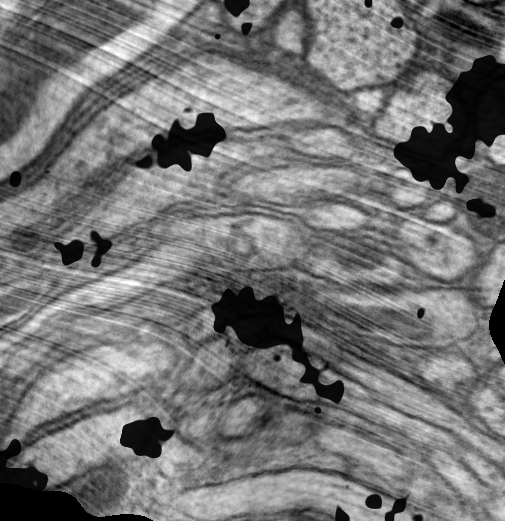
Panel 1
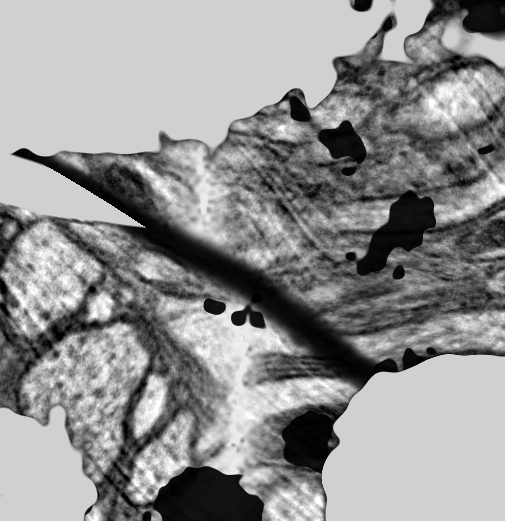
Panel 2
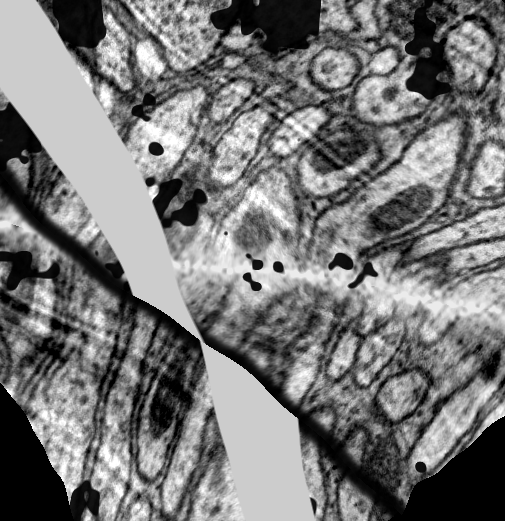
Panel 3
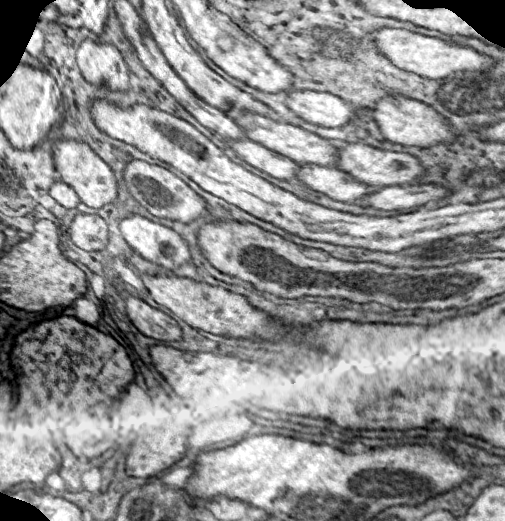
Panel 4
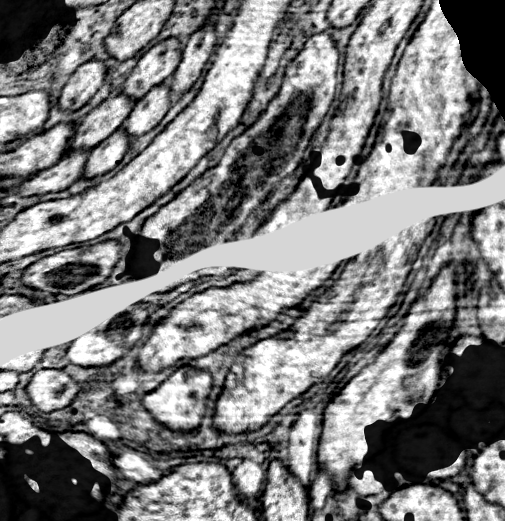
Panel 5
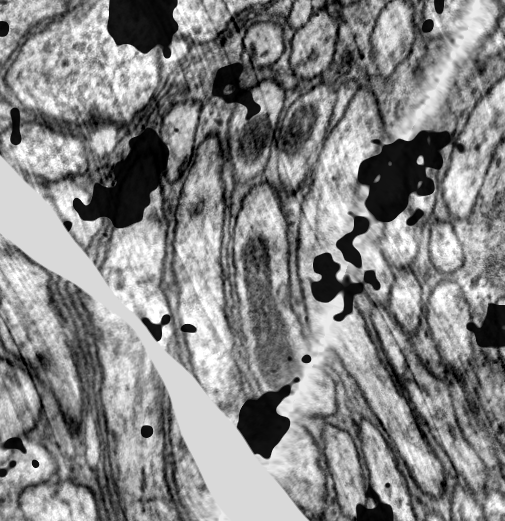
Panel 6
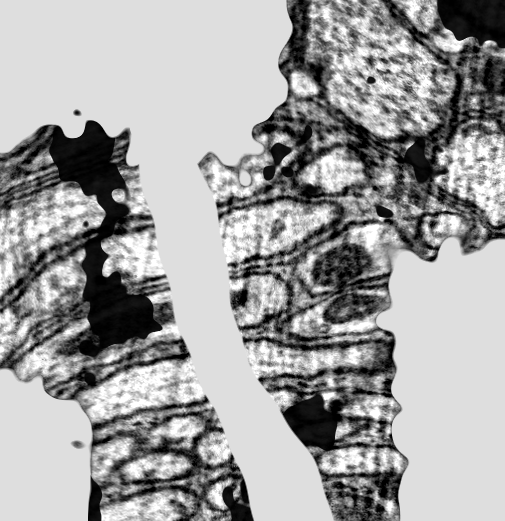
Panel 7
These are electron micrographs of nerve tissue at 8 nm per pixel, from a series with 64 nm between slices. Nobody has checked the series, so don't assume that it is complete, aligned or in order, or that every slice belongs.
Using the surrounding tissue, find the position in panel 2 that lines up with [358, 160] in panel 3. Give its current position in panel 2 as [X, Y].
[137, 173]

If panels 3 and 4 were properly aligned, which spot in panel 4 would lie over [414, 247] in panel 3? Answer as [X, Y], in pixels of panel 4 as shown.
[202, 118]

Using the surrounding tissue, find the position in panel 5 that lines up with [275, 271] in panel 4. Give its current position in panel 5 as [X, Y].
[189, 240]

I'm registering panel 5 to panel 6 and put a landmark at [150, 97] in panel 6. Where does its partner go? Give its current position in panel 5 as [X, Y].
[191, 463]

